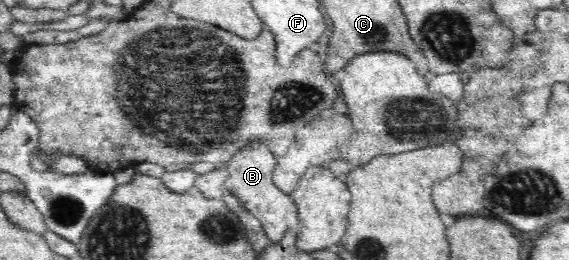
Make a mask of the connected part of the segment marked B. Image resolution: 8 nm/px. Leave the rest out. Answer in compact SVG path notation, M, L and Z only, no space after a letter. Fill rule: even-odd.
M250 142L243 146L228 162L228 178L225 182L226 190L235 194L245 207L262 223L265 233L272 243L282 240L288 230L297 230L299 226L299 212L294 199L282 192L273 181L273 173L277 165L277 156L266 144Z

